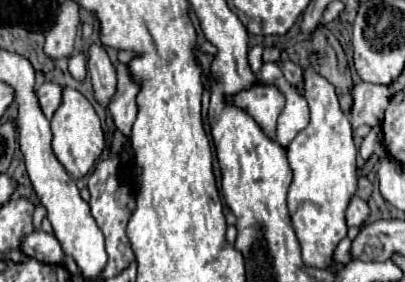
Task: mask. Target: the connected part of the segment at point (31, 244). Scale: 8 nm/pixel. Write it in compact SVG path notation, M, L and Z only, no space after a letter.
M35 230L33 234L29 234L23 240L21 248L27 256L33 256L33 258L37 258L41 262L49 262L49 264L59 264L65 256L57 238L53 234L43 232L43 230Z

